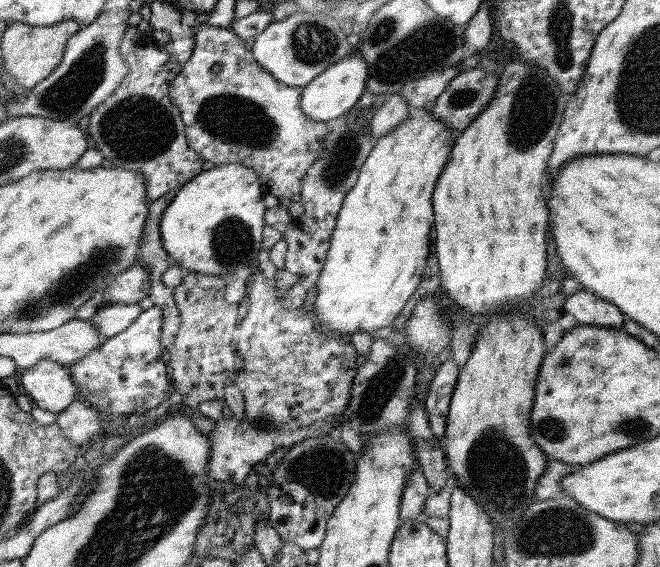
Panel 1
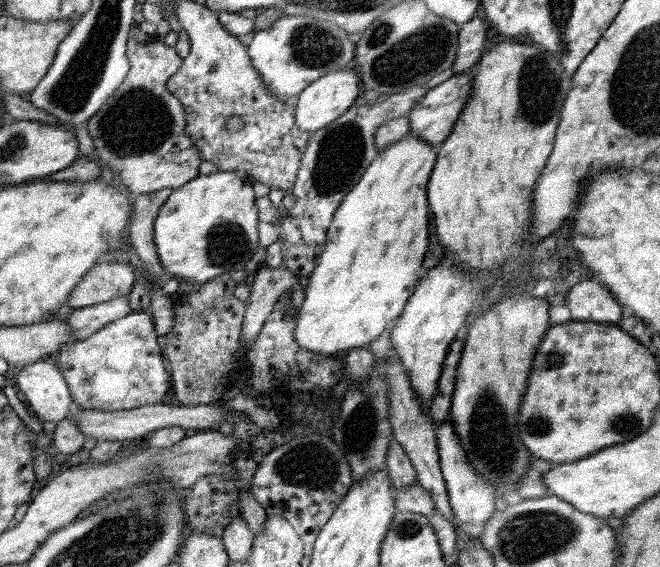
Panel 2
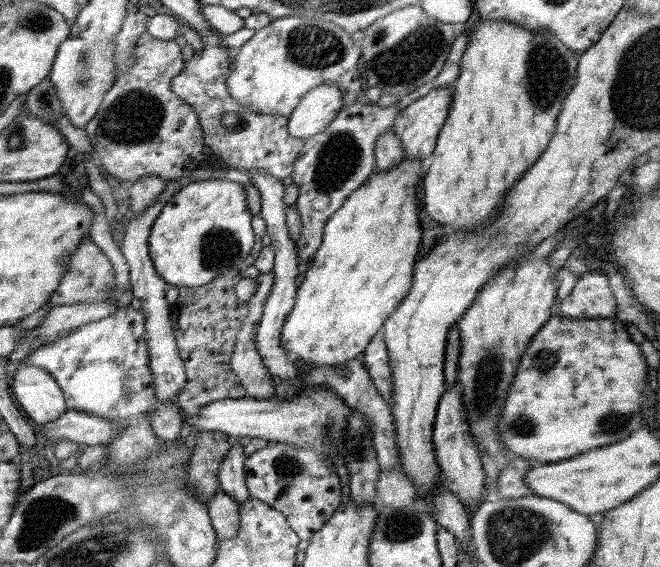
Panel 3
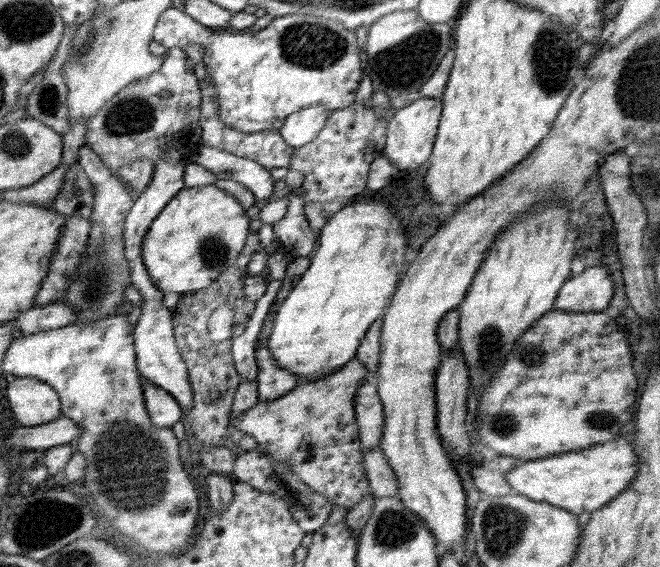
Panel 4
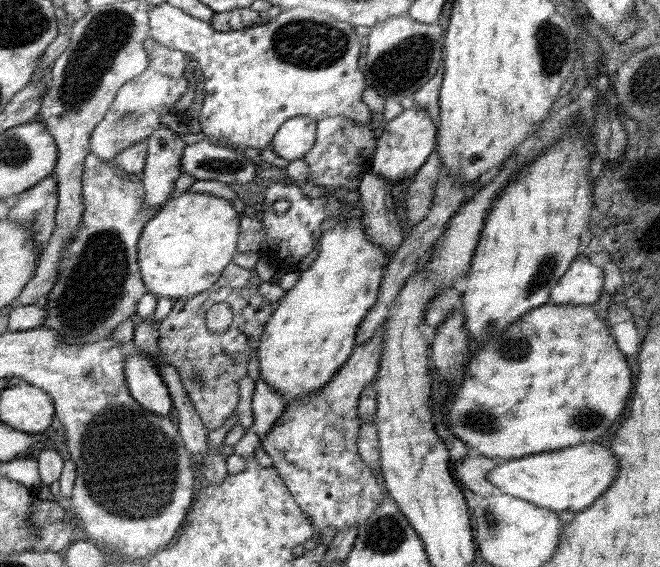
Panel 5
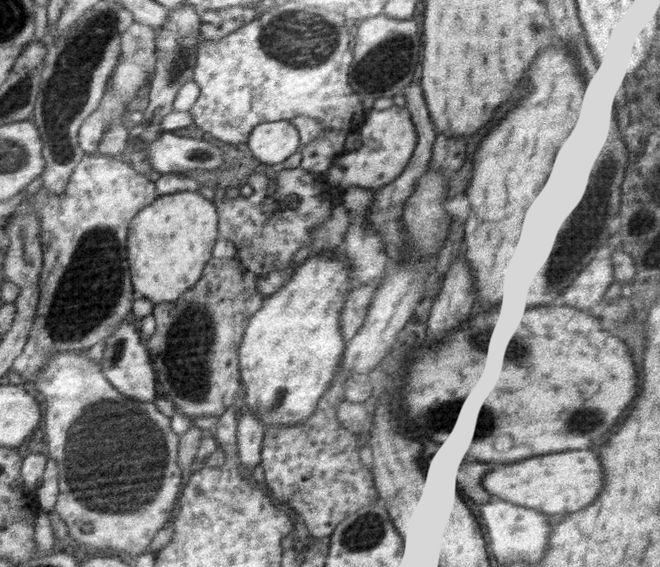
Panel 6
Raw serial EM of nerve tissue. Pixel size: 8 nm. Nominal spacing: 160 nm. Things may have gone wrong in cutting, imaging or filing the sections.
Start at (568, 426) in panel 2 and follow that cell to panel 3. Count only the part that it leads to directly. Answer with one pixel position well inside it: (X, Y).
(583, 387)

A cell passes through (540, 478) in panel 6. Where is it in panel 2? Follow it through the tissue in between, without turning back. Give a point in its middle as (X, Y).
(610, 484)

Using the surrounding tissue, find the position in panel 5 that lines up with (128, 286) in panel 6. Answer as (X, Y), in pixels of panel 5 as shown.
(135, 289)

